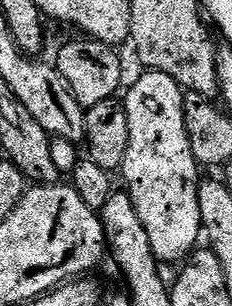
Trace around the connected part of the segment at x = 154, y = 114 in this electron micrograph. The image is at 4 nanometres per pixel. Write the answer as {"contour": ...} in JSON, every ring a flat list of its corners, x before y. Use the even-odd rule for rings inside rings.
{"contour":[[146,70,134,82,130,91,124,94,126,111,128,112,128,152,124,156,124,164,120,177,126,181,125,189,136,204,144,226,148,228,148,238,152,240,154,254,159,263,181,263,183,259,194,253,199,245,198,237,203,237,202,216,200,214,200,167,192,152,192,144,188,128,184,122,184,100,186,94,183,87,172,76,162,70]]}

